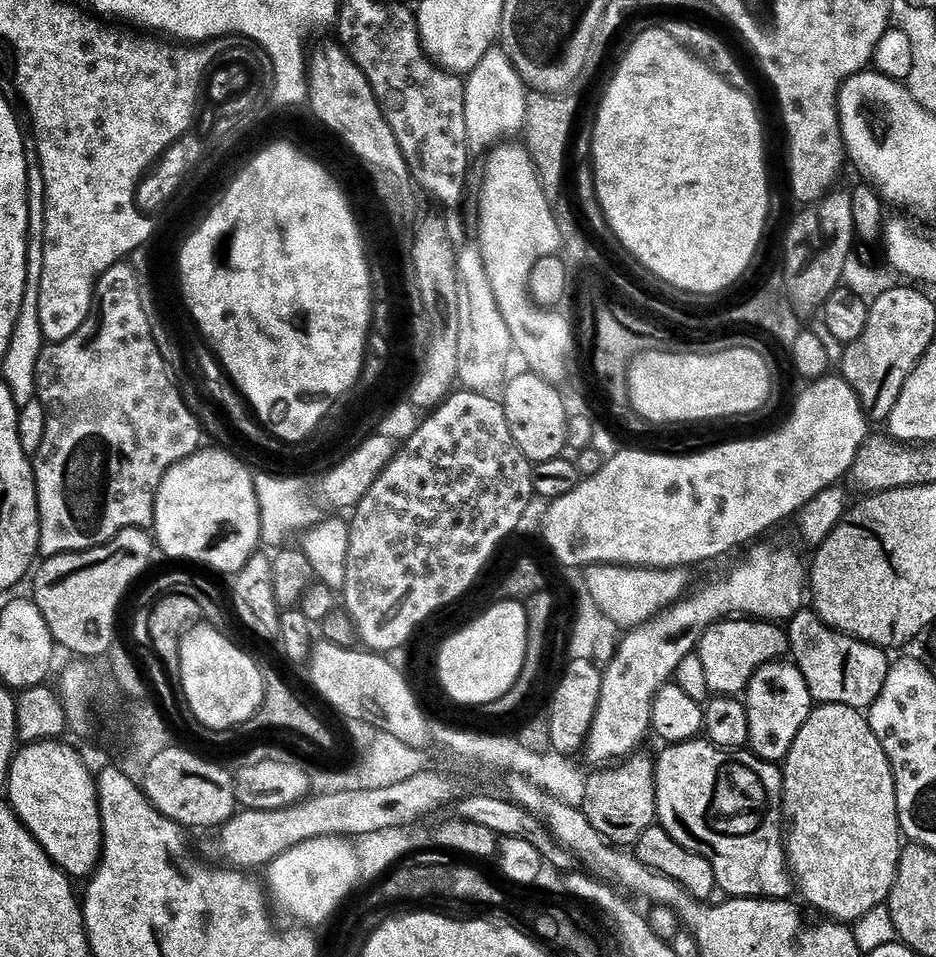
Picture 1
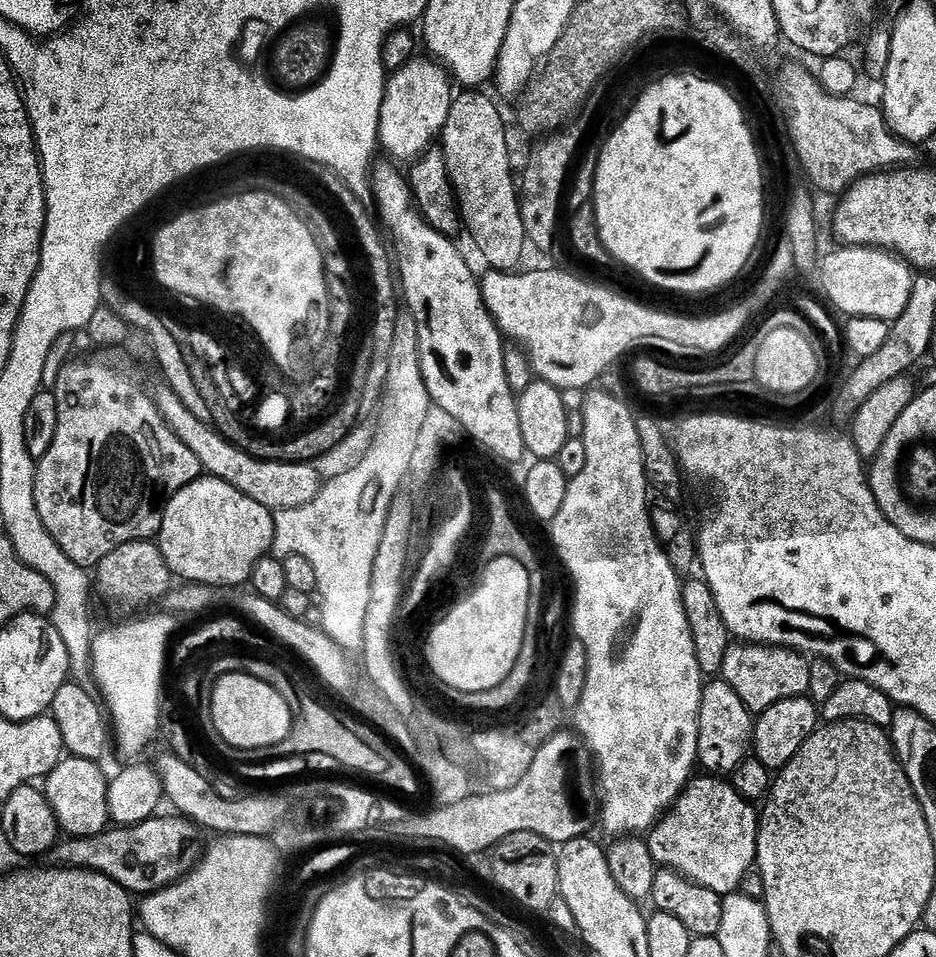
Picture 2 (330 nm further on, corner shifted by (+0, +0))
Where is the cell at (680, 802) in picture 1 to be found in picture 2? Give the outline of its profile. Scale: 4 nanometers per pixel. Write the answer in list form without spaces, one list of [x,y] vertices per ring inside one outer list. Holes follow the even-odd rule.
[[[712,774],[697,775],[647,833],[653,862],[660,868],[681,872],[687,880],[714,890],[721,898],[739,893],[740,883],[756,863],[760,816],[752,808],[755,808],[753,801],[742,798],[727,779]]]

